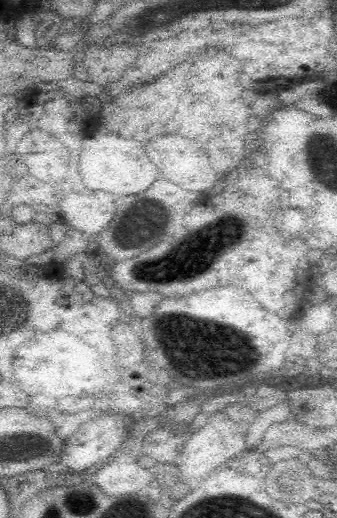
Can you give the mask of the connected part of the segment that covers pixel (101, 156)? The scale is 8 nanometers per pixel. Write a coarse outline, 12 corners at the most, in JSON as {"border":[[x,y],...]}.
{"border":[[96,131],[82,145],[86,189],[134,195],[156,167],[140,143]]}

